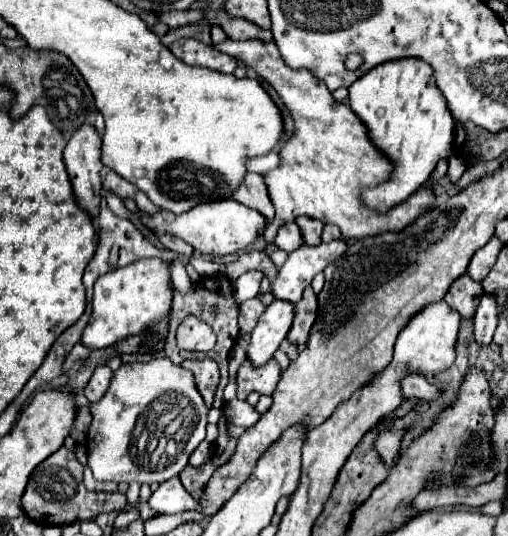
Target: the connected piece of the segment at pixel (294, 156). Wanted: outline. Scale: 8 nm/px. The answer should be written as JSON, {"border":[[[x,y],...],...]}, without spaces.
{"border":[[[227,40],[215,44],[215,48],[243,60],[249,68],[257,70],[257,74],[277,90],[295,120],[295,134],[281,148],[281,166],[275,172],[271,170],[271,174],[263,176],[275,206],[275,217],[263,233],[267,243],[274,242],[279,222],[295,220],[297,216],[309,216],[321,220],[323,224],[335,224],[341,228],[343,236],[355,240],[379,236],[385,232],[399,234],[419,216],[429,212],[429,208],[435,204],[435,188],[423,184],[405,202],[393,206],[387,212],[377,212],[365,206],[361,200],[361,190],[385,184],[391,178],[395,164],[371,142],[369,130],[357,118],[357,114],[349,106],[336,102],[327,86],[311,72],[289,68],[273,42],[265,44],[261,40]]]}

